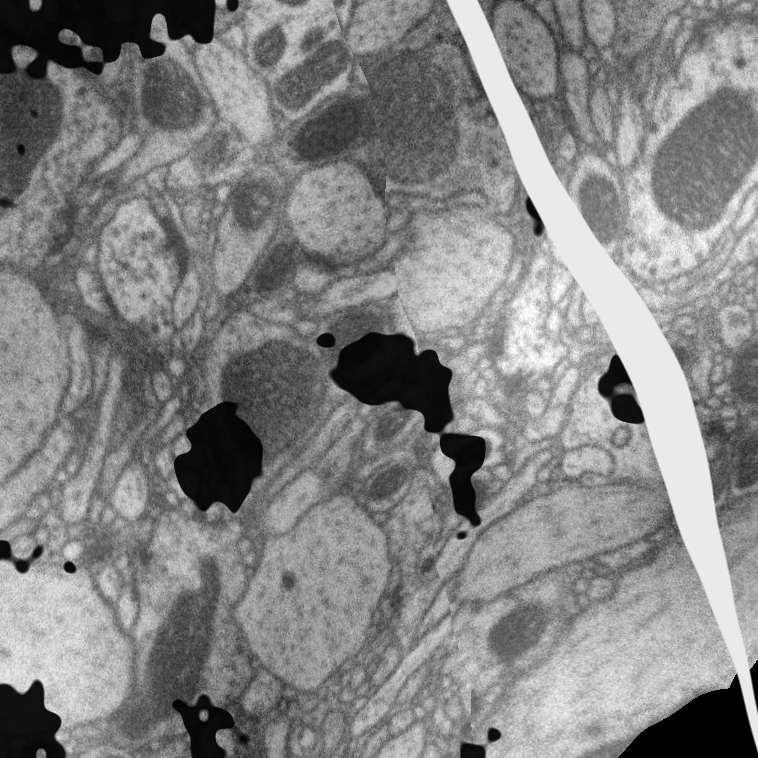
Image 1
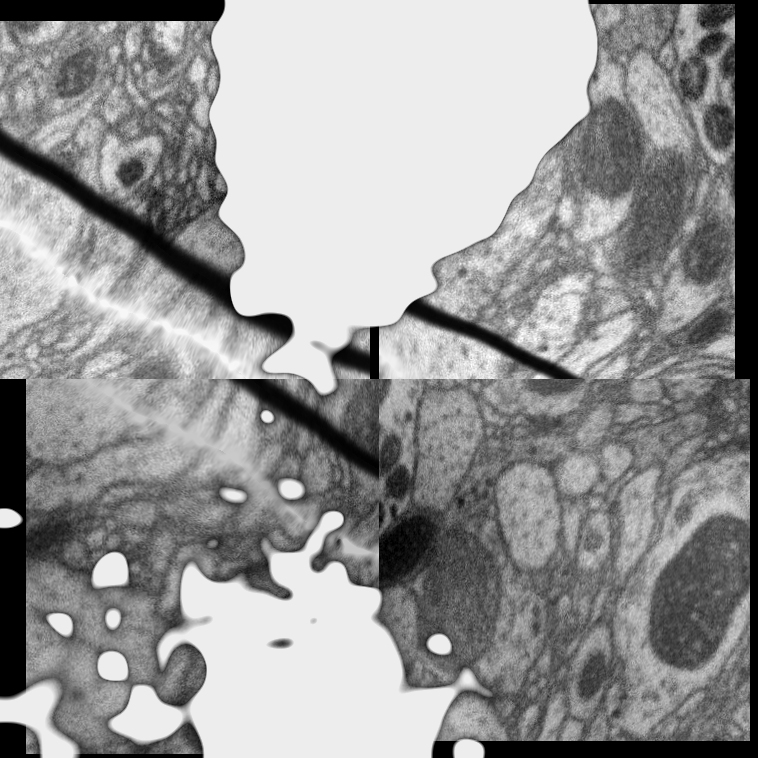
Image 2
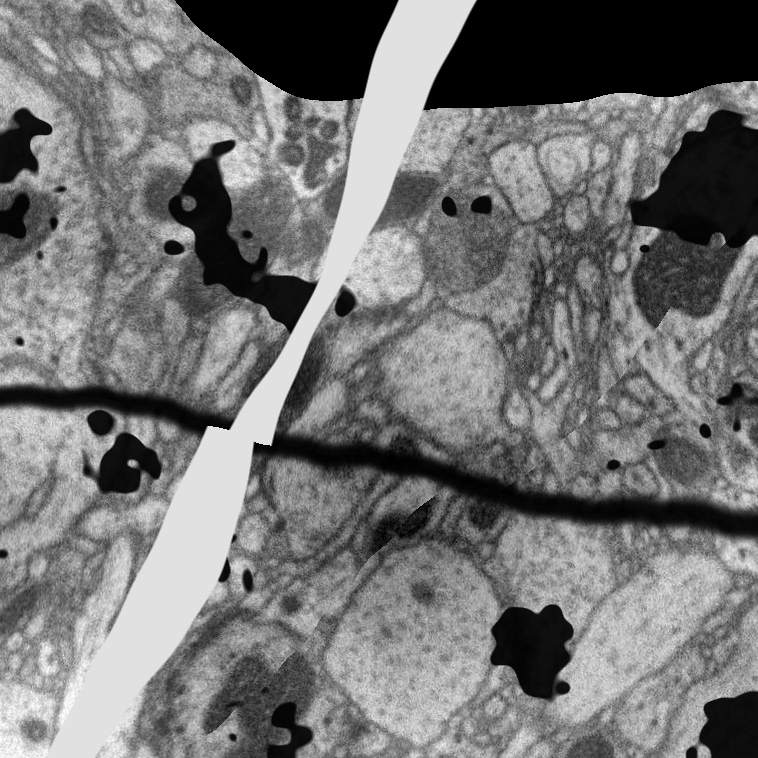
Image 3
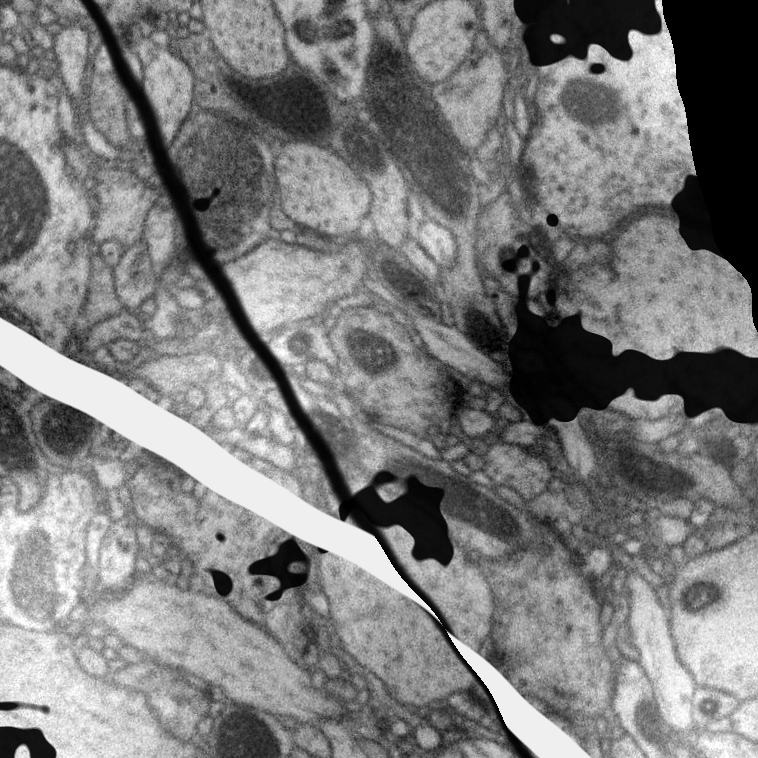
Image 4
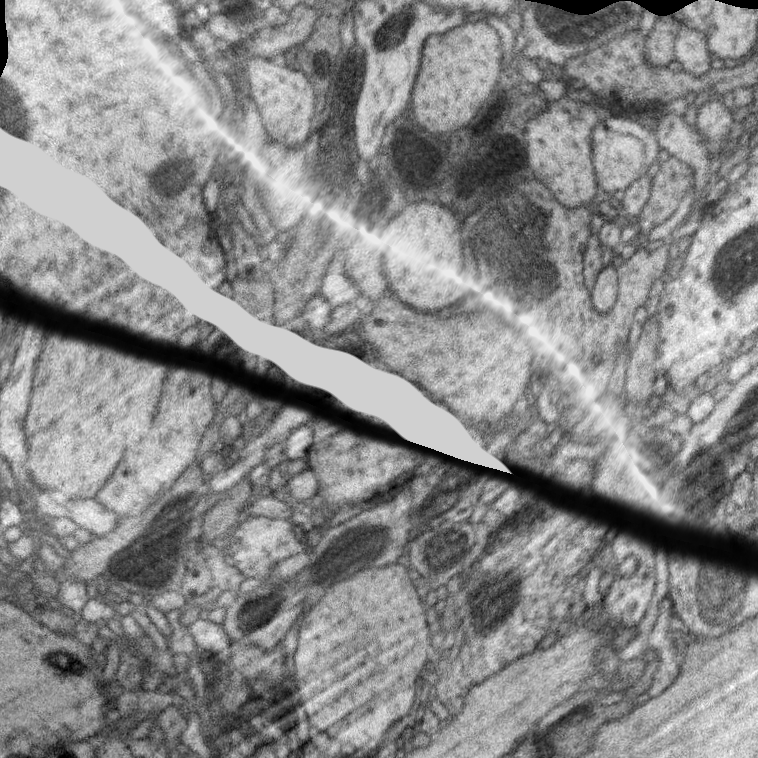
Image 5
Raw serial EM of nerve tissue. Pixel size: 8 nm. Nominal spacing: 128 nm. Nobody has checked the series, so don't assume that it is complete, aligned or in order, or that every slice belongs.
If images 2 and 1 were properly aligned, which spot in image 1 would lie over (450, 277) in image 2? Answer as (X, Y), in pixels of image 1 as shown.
(44, 199)

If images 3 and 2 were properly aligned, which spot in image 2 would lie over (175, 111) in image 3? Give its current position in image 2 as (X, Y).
(615, 40)

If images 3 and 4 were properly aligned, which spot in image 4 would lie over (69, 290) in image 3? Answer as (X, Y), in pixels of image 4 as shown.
(567, 180)

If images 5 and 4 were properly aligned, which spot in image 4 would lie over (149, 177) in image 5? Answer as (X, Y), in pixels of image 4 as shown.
(592, 92)

